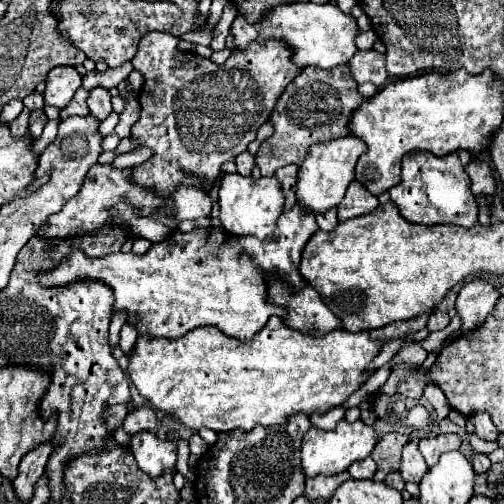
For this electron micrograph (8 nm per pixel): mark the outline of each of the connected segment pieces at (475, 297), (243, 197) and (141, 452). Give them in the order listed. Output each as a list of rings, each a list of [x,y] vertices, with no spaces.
[[[480,278],[466,282],[458,292],[456,300],[456,310],[462,318],[462,332],[470,332],[476,326],[480,326],[486,320],[486,316],[494,310],[498,298],[500,292],[490,282]]]
[[[226,174],[222,176],[222,186],[218,192],[218,200],[220,200],[220,222],[224,226],[226,232],[236,234],[236,236],[256,236],[256,238],[264,238],[272,232],[272,228],[276,226],[278,216],[284,210],[284,192],[280,188],[278,178],[274,176],[262,176],[262,178],[252,178],[252,176],[240,176],[240,174]]]
[[[136,432],[130,438],[130,450],[148,476],[160,476],[176,466],[176,444],[160,440],[154,432]]]

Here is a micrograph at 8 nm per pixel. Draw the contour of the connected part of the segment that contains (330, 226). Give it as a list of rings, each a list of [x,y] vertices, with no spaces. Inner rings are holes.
[[[330,208],[330,210],[326,210],[324,214],[318,214],[318,216],[316,216],[316,222],[318,222],[318,226],[320,226],[322,230],[326,230],[326,232],[334,230],[334,228],[336,228],[336,224],[338,224],[336,208]]]

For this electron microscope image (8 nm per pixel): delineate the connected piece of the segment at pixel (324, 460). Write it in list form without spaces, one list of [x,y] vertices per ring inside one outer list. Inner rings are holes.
[[[340,420],[334,430],[322,430],[312,426],[302,442],[302,466],[306,476],[318,476],[318,474],[340,474],[348,470],[348,466],[356,460],[362,460],[370,456],[370,452],[376,446],[376,434],[370,426],[356,420],[354,424]]]

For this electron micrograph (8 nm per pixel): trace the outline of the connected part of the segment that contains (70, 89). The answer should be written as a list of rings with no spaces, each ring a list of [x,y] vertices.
[[[56,66],[54,70],[50,70],[46,78],[44,102],[62,110],[72,100],[80,84],[82,84],[82,76],[72,66]]]

